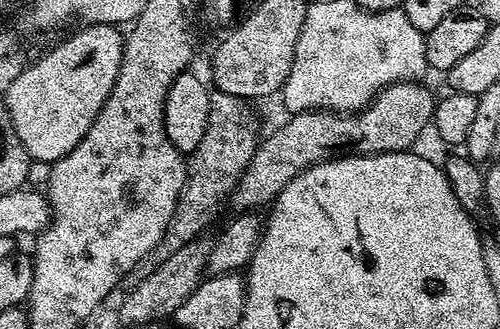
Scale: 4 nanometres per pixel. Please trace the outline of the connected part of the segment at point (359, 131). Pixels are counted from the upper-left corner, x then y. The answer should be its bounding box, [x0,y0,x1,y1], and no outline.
[227,80,435,214]

